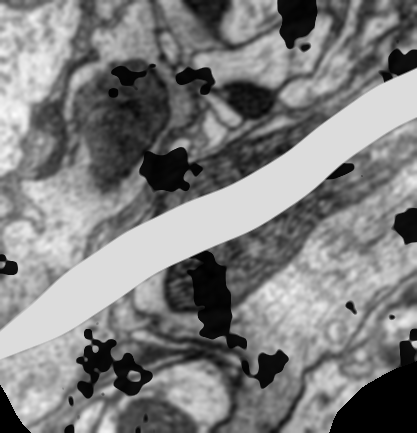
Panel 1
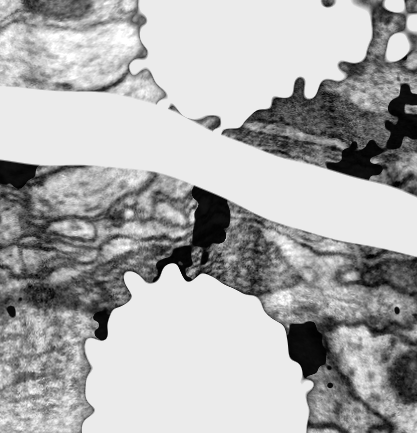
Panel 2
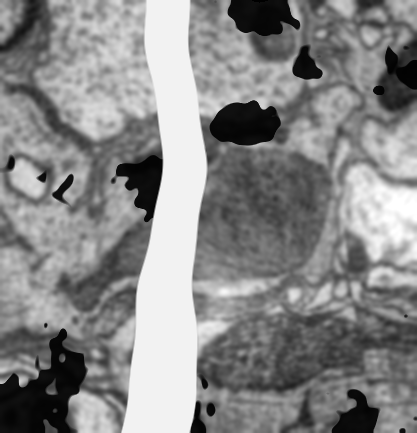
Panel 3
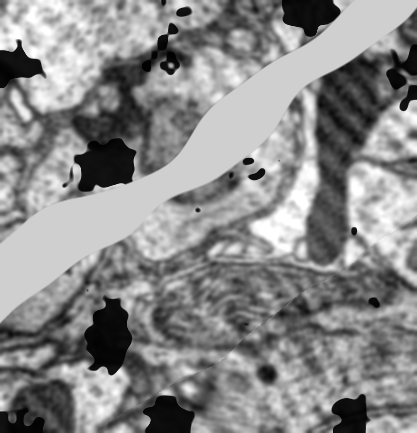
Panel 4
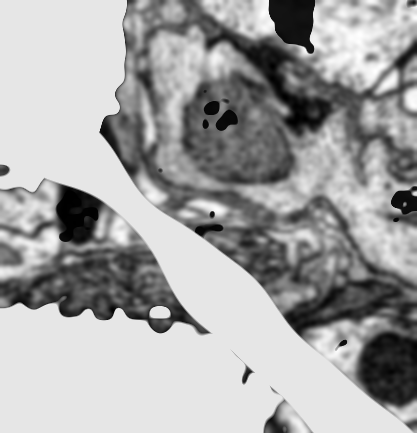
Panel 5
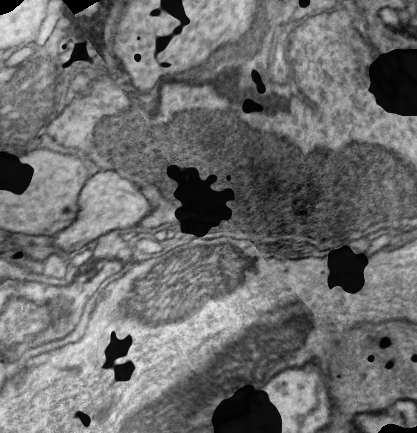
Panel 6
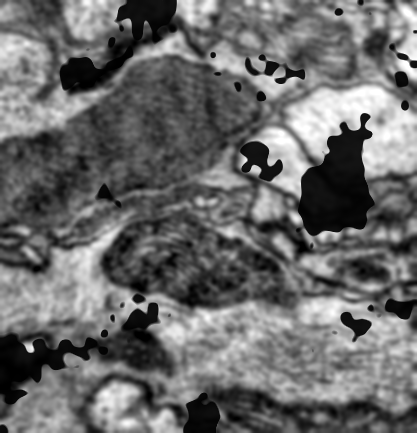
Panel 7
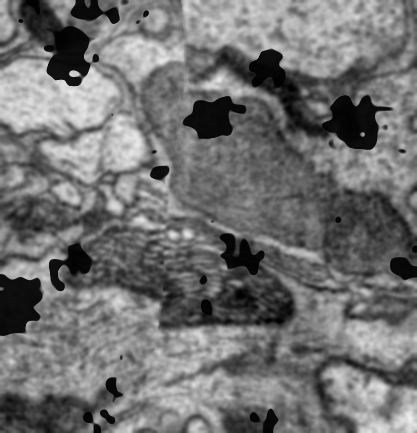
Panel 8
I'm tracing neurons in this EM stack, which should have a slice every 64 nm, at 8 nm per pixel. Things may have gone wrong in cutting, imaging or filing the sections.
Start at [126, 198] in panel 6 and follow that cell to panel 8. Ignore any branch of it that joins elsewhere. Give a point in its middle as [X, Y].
[121, 145]

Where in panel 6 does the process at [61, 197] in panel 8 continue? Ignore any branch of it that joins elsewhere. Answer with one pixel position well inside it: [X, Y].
[53, 267]

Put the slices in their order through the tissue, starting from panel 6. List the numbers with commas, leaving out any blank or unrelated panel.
6, 7, 8, 2, 3, 1, 5, 4

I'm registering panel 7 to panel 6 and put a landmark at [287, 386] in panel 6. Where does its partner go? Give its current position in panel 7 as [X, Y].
[116, 390]

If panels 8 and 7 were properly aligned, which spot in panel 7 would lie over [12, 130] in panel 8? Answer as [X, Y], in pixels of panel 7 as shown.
[404, 184]

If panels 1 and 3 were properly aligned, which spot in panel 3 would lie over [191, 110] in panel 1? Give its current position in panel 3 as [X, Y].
[323, 264]

